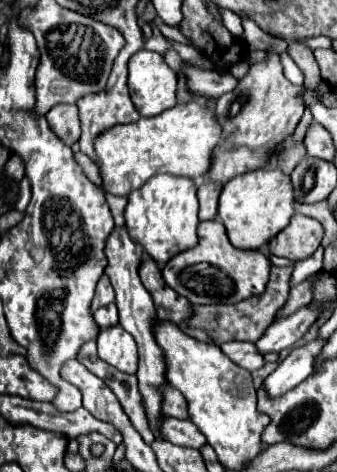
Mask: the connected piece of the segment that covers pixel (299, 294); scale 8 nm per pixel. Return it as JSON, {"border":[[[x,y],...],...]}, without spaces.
{"border":[[[306,279],[306,281],[302,281],[300,285],[292,287],[288,301],[286,301],[286,303],[284,303],[284,307],[276,313],[276,319],[292,315],[292,313],[294,313],[294,311],[298,311],[300,307],[306,307],[306,305],[308,305],[308,301],[312,301],[312,293],[308,293],[308,279]]]}

